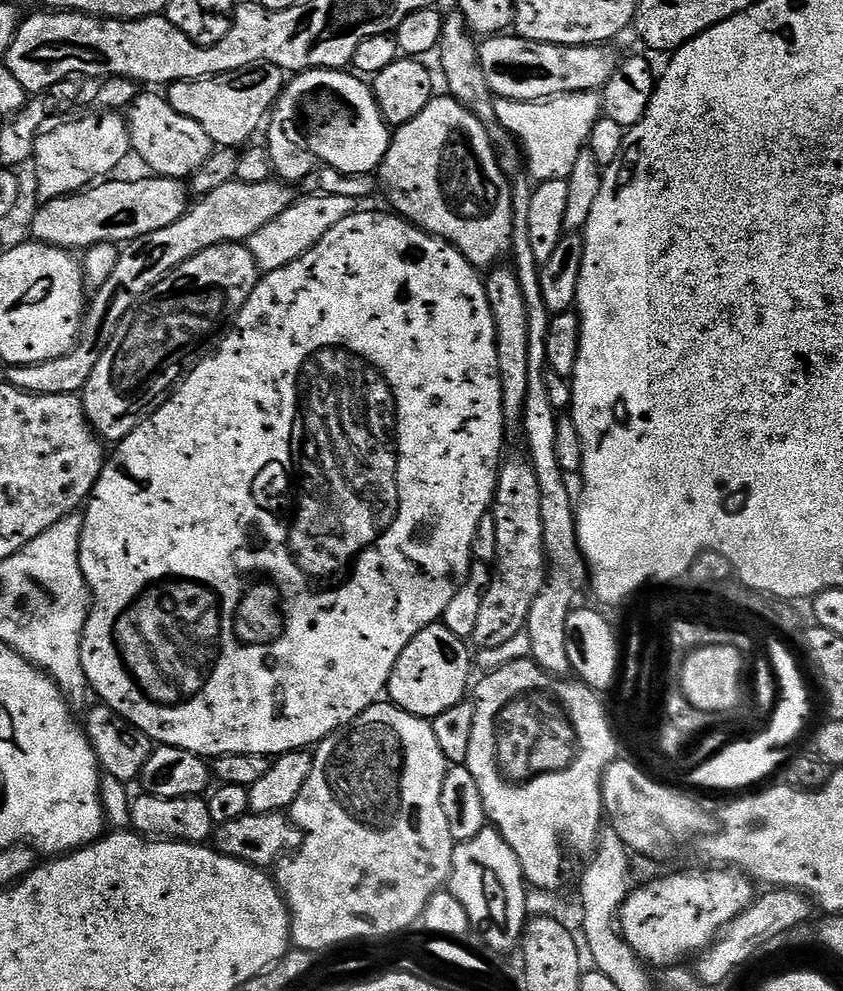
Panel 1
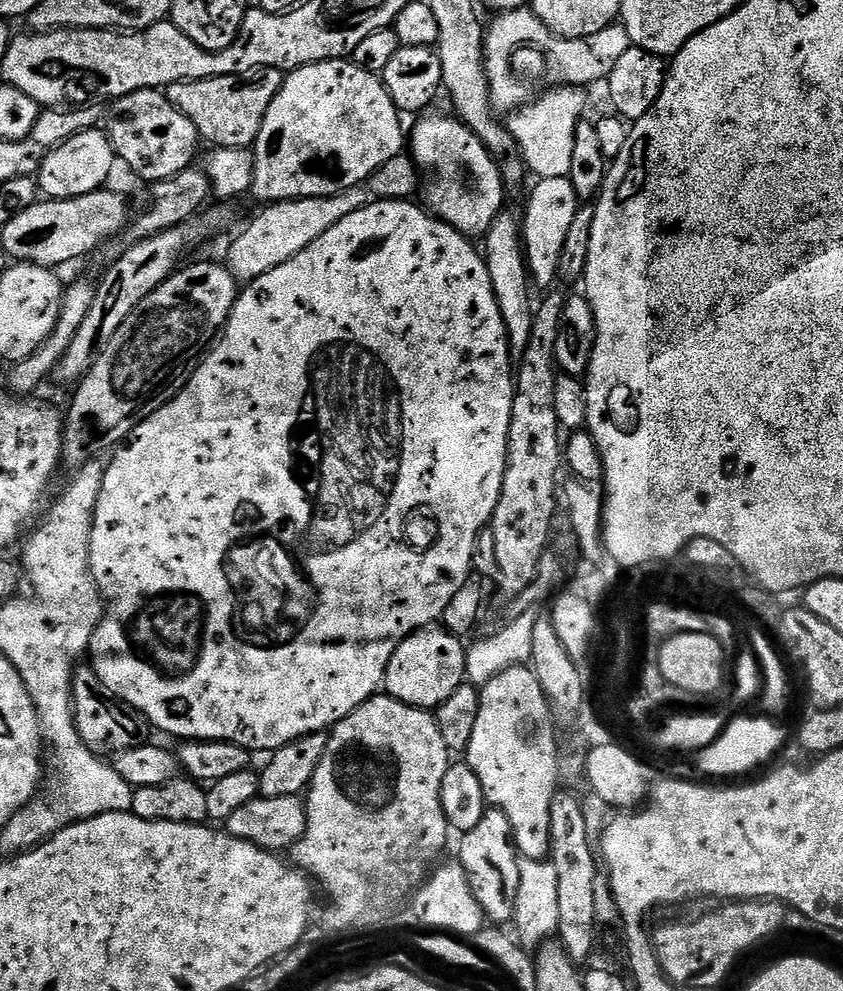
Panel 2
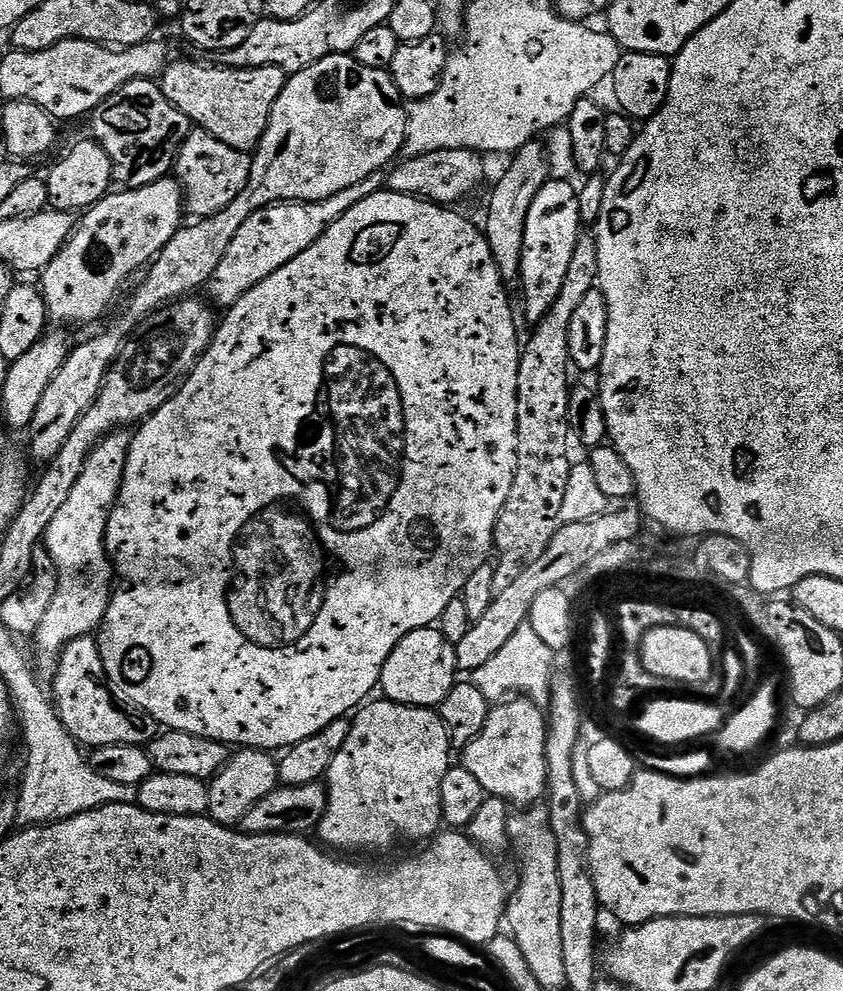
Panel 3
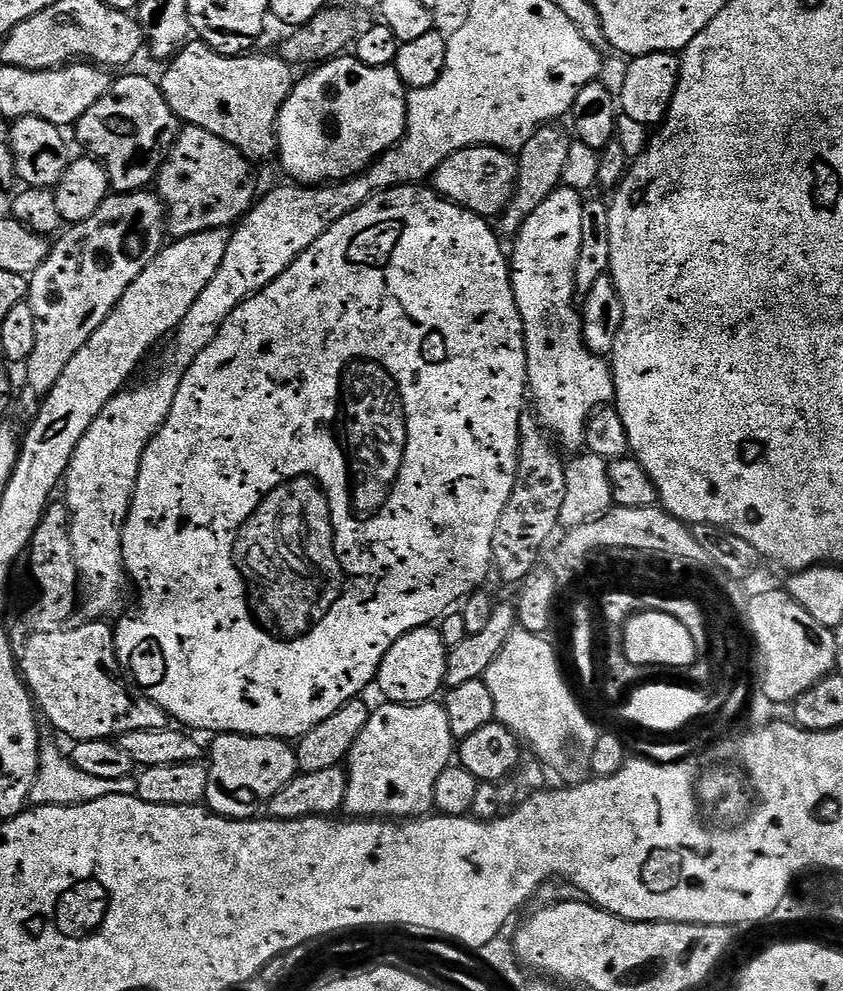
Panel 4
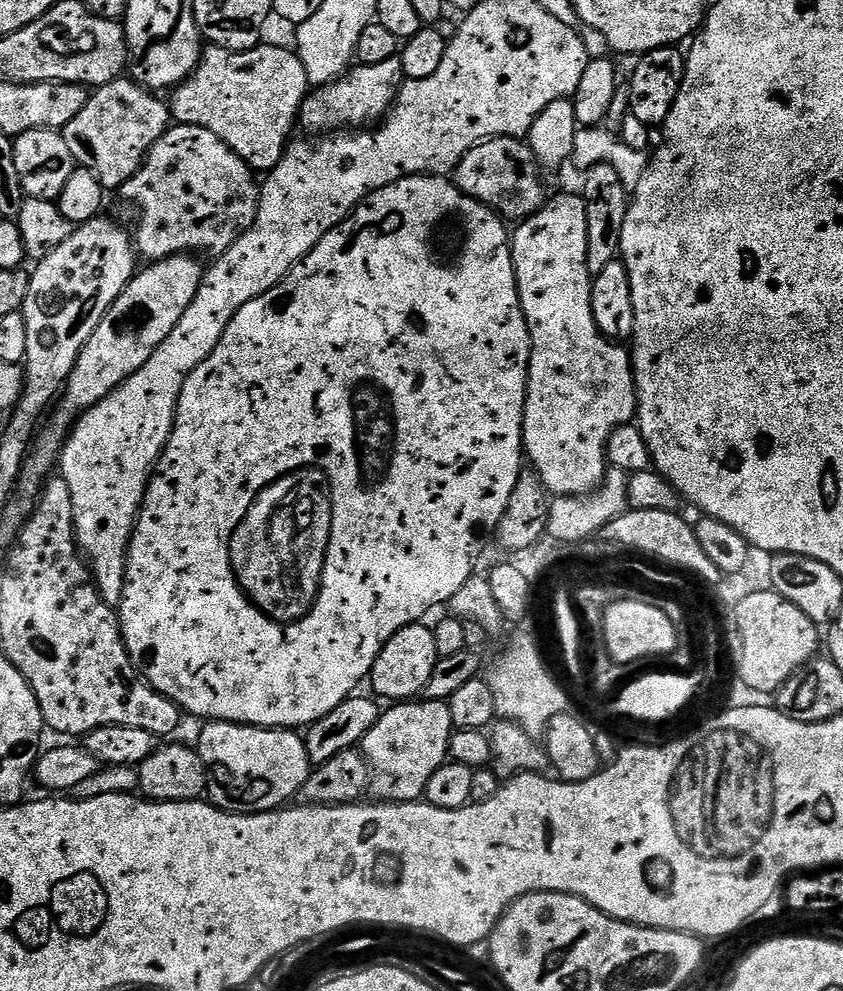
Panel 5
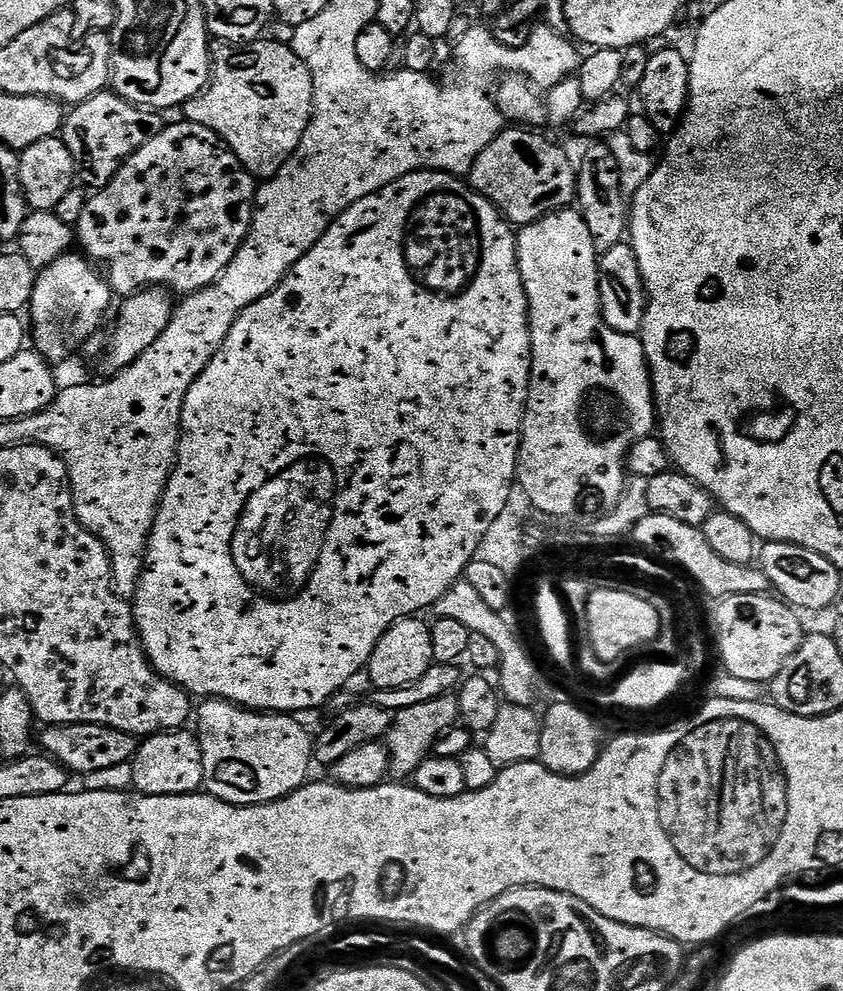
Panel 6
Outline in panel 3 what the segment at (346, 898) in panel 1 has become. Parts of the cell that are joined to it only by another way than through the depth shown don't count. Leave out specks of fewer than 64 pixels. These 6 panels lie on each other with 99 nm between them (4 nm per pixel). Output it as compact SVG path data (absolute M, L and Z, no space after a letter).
M379 699L365 703L351 717L352 729L346 734L346 742L342 742L342 750L338 750L334 762L330 762L326 777L328 805L318 829L318 840L321 845L340 854L384 852L399 840L427 841L442 828L440 791L442 778L453 763L454 749L448 741L448 731L439 711Z

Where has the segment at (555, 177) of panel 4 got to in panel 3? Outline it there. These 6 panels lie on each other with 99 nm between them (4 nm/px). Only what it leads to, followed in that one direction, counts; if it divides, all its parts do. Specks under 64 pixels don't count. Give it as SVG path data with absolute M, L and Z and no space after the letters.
M534 138L526 146L514 153L512 160L508 164L508 169L500 176L500 181L496 184L496 189L492 192L492 197L488 200L488 213L484 216L484 224L482 223L482 231L488 245L490 246L490 254L494 254L494 262L500 271L500 277L504 279L505 285L512 286L519 281L520 263L522 262L522 238L526 234L526 214L530 214L530 205L534 203L534 198L538 198L538 190L542 190L542 186L546 186L546 182L550 179L548 171L548 150L547 147L539 139Z

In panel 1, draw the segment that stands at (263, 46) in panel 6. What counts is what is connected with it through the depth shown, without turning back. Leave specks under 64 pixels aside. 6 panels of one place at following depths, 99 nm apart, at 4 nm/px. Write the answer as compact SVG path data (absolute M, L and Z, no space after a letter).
M262 64L246 68L242 72L227 72L221 76L205 76L203 80L179 80L167 85L166 99L170 106L174 106L174 110L178 110L178 114L186 114L186 118L194 118L194 122L198 122L198 126L202 126L202 130L206 130L206 134L210 134L213 145L220 148L239 149L251 141L248 139L259 128L261 131L266 117L271 113L276 101L280 99L285 83L284 69L273 64Z

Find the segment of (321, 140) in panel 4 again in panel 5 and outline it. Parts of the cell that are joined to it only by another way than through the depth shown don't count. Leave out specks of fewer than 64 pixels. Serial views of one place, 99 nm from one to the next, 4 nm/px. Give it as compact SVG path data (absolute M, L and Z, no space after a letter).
M399 55L386 62L360 64L345 72L340 79L309 91L303 106L300 107L299 123L305 124L310 131L316 132L312 134L332 134L337 130L360 130L365 126L375 125L383 121L384 117L392 111L392 105L395 104L396 96L400 93L400 85L405 79Z

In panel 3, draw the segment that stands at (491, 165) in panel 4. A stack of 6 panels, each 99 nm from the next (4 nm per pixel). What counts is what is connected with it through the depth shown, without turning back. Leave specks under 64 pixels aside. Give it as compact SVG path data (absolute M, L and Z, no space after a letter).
M443 148L421 156L409 156L401 159L387 173L386 188L390 192L430 200L433 204L456 206L459 200L466 199L483 182L484 164L480 160L483 160L481 153L472 152L468 148Z

